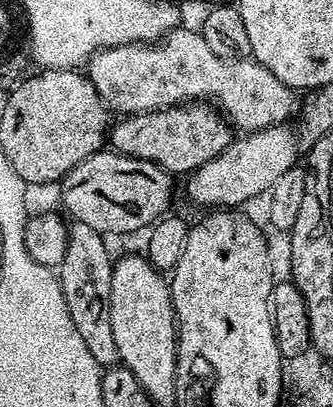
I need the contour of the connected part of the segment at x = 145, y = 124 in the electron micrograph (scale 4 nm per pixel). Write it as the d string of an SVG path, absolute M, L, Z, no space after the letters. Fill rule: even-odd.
M185 102L182 106L171 106L170 108L166 108L165 110L147 110L146 112L142 112L141 114L130 114L124 117L121 117L119 120L113 121L110 126L110 146L111 149L115 150L118 154L125 154L126 156L134 156L138 160L150 160L154 164L158 164L163 168L166 173L171 174L173 176L187 176L192 173L192 171L199 168L200 165L206 164L207 161L212 160L223 149L231 144L234 139L234 130L233 127L229 126L224 115L220 113L219 110L216 109L215 106L207 103L207 102Z

